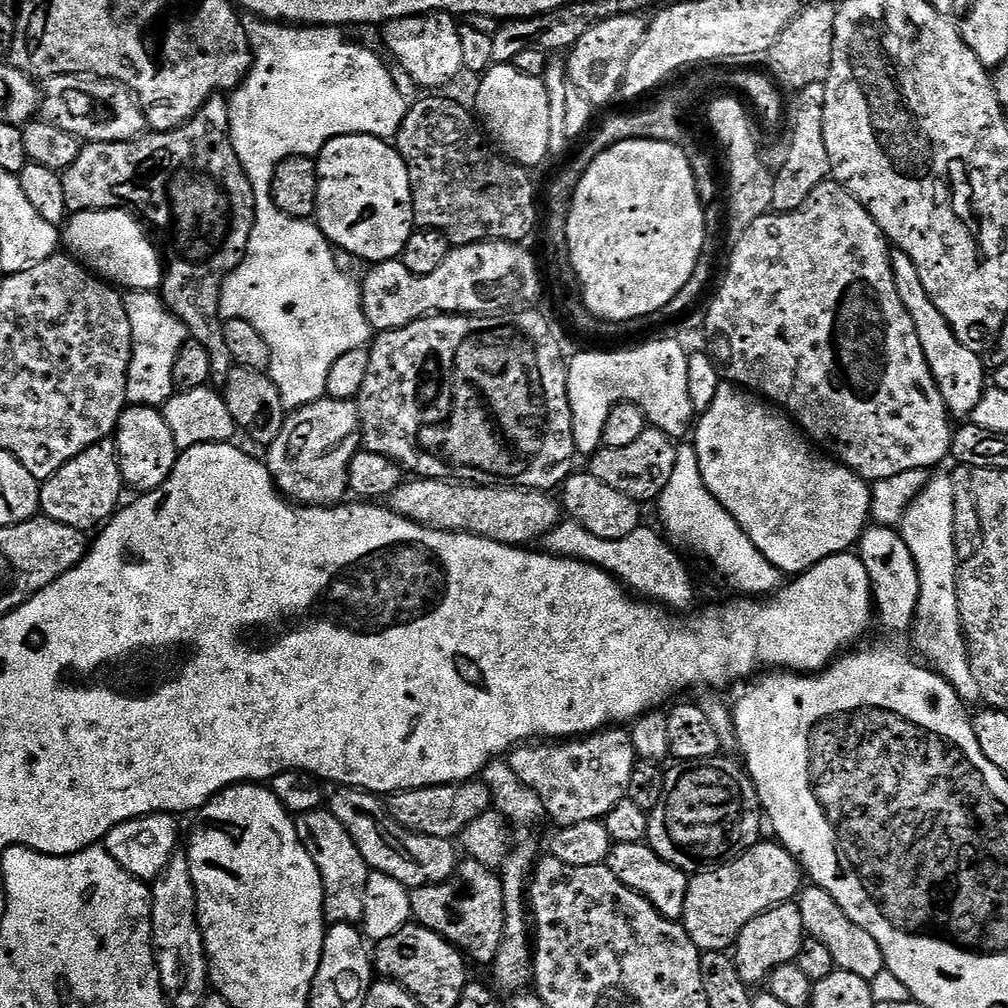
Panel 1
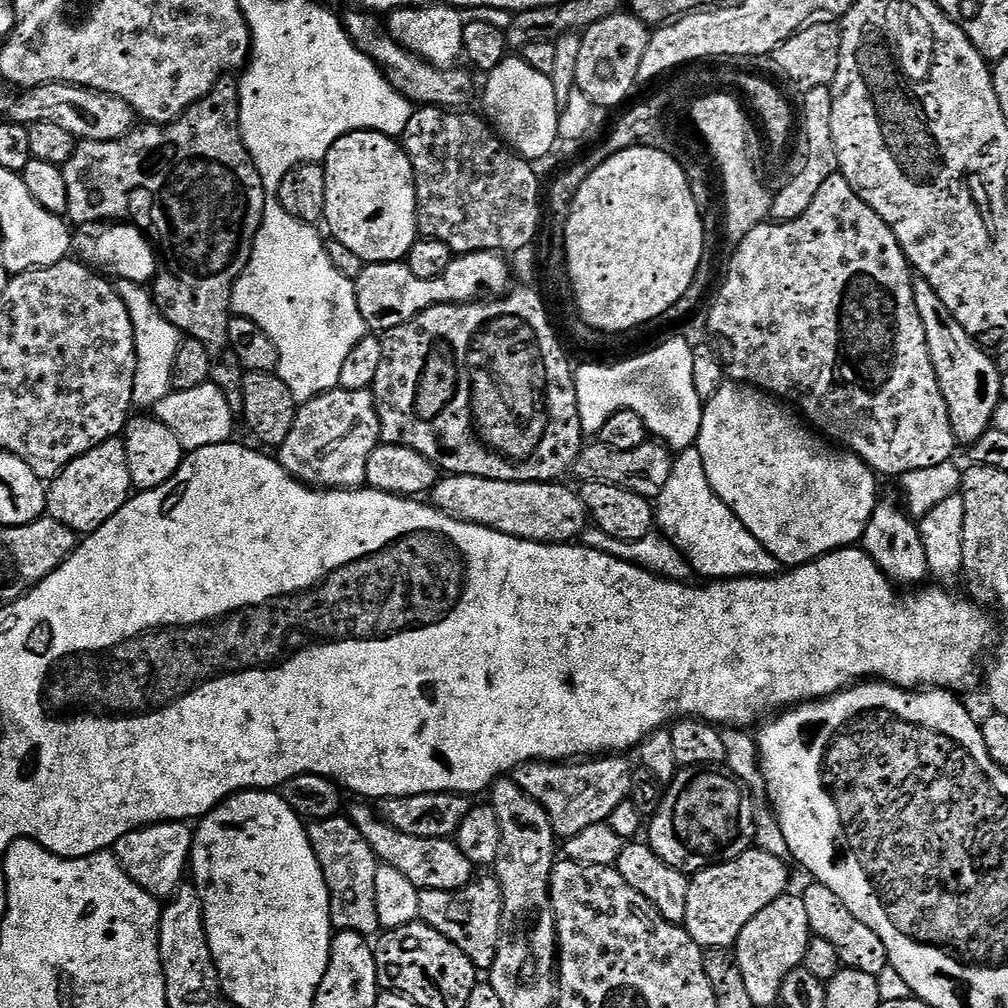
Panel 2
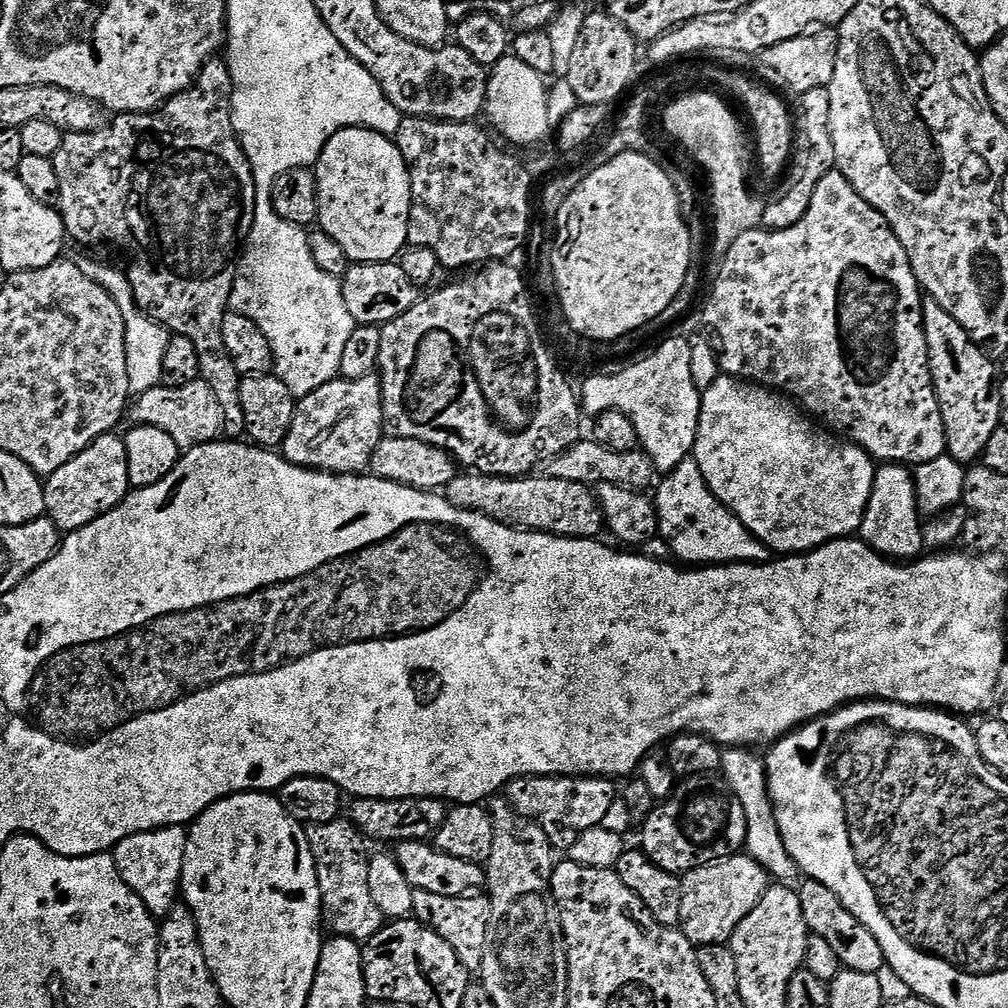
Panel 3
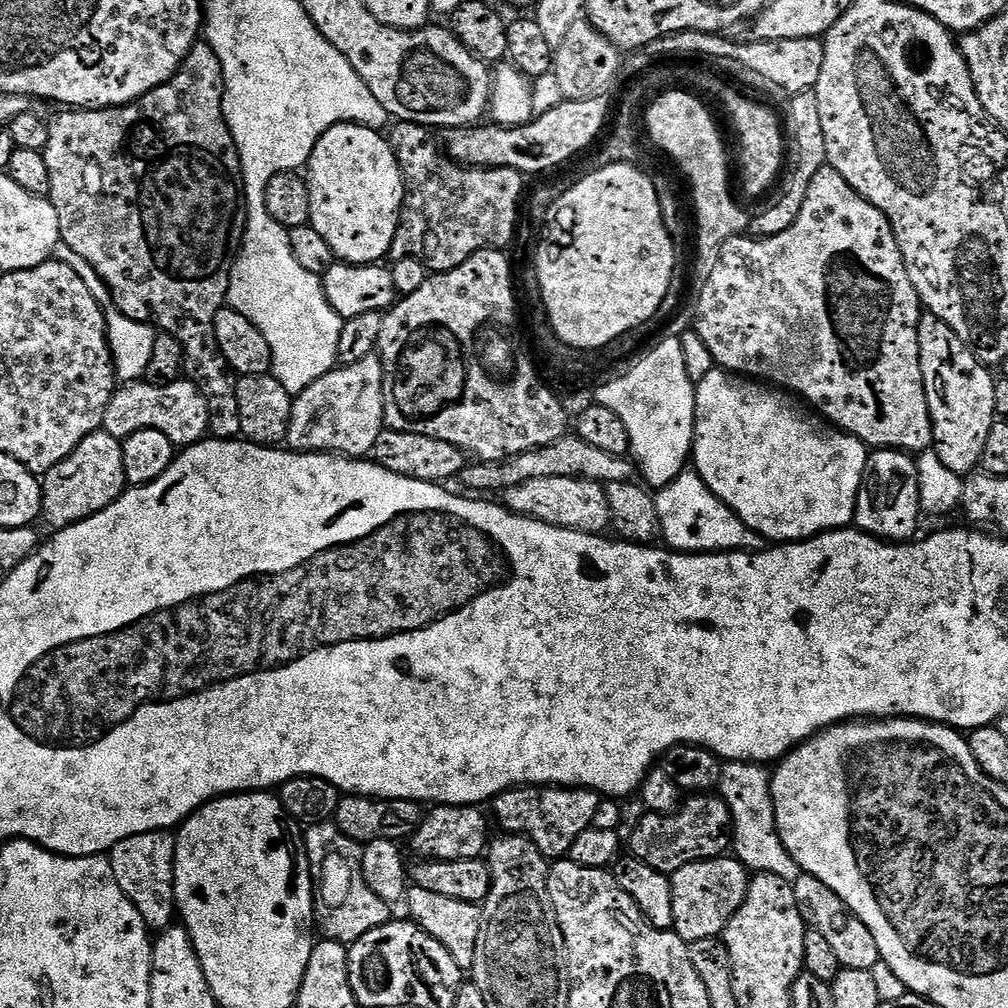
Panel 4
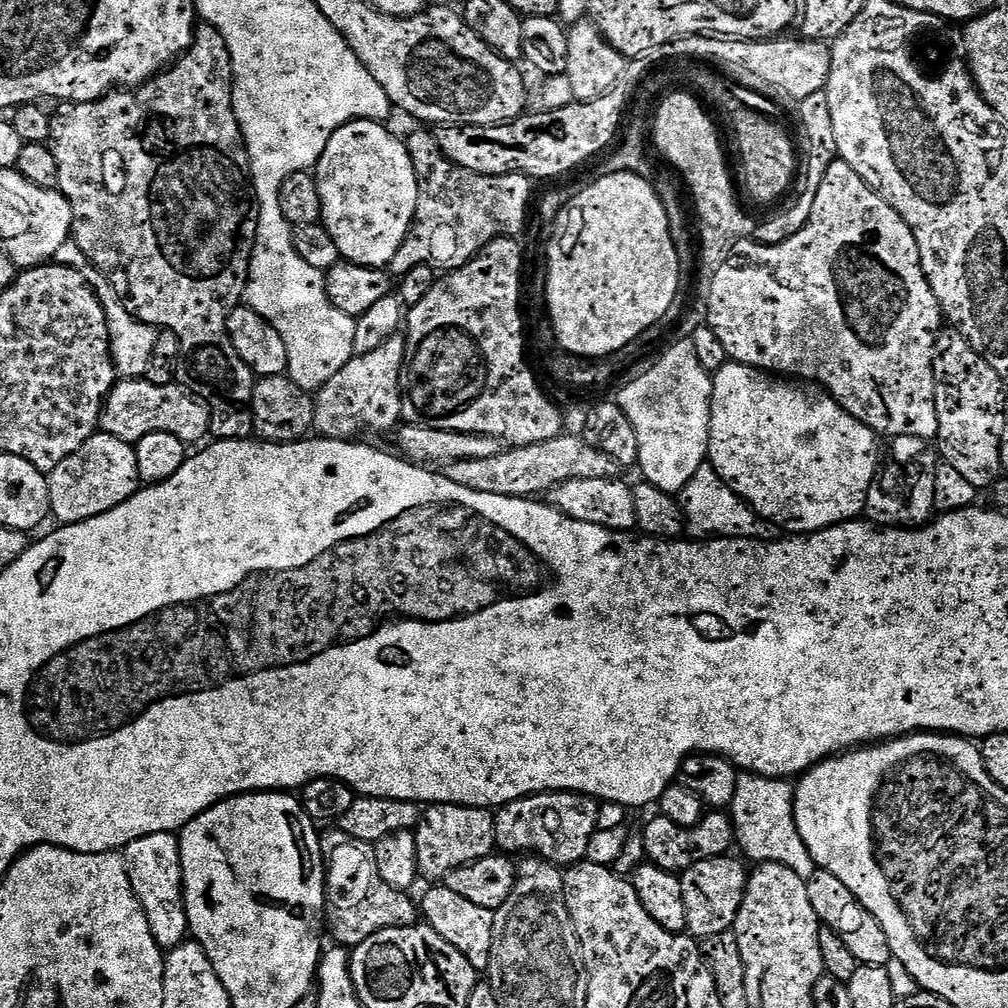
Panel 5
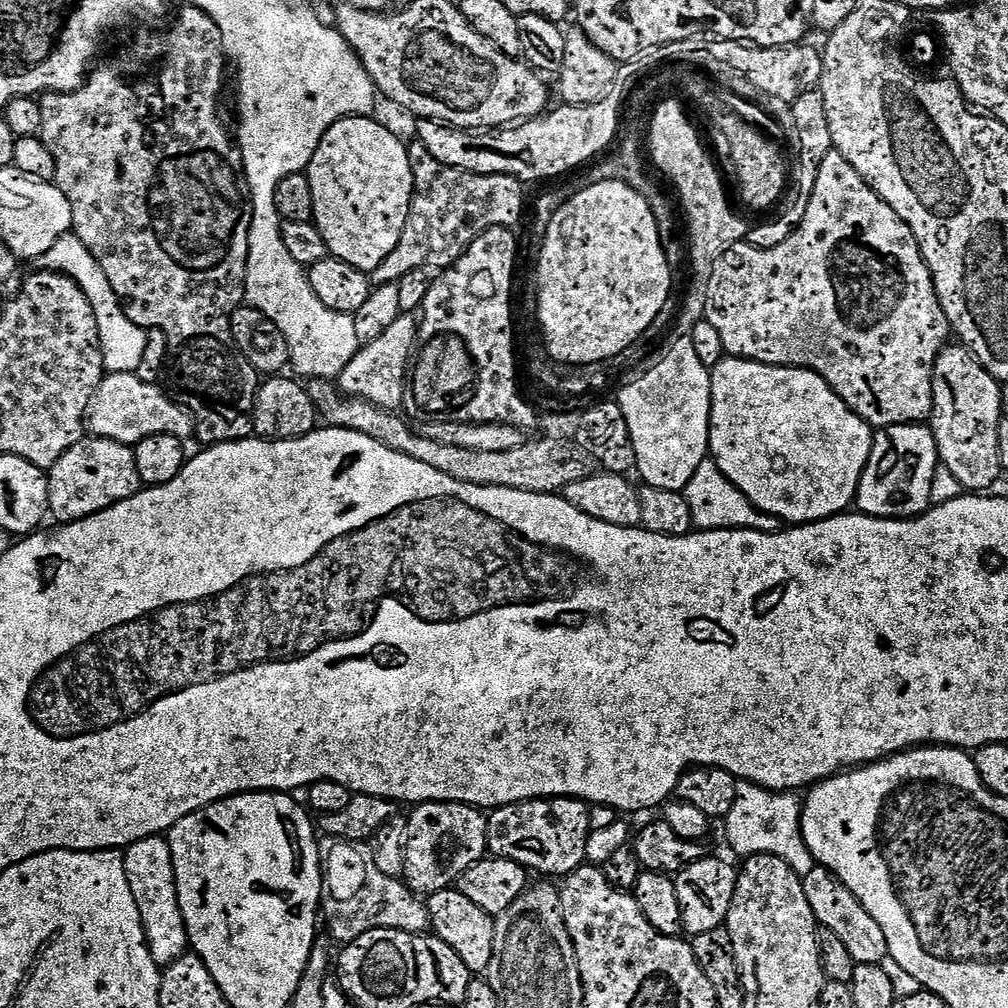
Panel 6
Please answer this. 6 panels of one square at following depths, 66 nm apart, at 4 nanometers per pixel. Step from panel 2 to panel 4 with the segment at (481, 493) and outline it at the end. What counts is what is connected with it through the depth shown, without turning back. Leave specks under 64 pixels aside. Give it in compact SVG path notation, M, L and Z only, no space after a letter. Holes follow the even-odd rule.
M580 476L570 478L534 478L516 488L509 488L502 496L503 503L522 516L533 516L535 520L546 520L560 528L574 528L579 532L603 533L607 524L613 523L612 506L608 501L607 487L598 480L583 480Z

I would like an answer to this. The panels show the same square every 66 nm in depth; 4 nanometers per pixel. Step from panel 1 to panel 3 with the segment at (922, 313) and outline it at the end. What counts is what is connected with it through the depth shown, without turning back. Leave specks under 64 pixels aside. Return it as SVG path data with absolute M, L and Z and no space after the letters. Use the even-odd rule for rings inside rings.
M925 299L923 305L928 365L942 410L948 443L946 452L960 464L968 466L983 457L986 442L990 442L990 434L994 434L994 430L1002 424L998 375L996 376L996 368L992 365L995 363L993 357L968 337L955 315L942 310L937 300Z

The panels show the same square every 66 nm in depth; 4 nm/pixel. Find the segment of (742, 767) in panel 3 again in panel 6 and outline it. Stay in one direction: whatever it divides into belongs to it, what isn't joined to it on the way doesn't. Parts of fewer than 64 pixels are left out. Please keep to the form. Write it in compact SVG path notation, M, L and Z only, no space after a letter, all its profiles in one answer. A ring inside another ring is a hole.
M738 783L738 798L734 798L734 807L723 821L724 836L728 839L729 846L740 858L777 856L787 862L799 876L810 874L810 870L818 865L810 854L800 829L802 800L798 797L796 792L772 792L757 784Z

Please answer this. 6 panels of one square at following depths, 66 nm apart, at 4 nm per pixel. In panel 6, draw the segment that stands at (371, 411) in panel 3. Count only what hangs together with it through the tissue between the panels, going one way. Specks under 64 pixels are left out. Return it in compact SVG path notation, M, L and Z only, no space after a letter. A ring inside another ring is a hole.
M401 314L382 334L382 338L374 338L374 342L363 345L354 358L342 370L338 377L338 387L346 396L359 396L379 408L396 410L400 403L405 403L404 379L409 379L410 365L418 348L418 320L415 315Z

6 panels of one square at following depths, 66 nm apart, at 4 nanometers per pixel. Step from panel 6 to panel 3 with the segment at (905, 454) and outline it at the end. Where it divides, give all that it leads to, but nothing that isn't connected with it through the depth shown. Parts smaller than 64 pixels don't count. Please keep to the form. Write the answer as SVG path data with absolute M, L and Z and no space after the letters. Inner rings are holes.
M884 462L877 467L874 486L870 494L870 502L864 511L862 526L860 527L858 536L864 543L871 546L875 552L897 562L907 562L919 557L925 551L922 513L916 506L916 477L905 465Z

